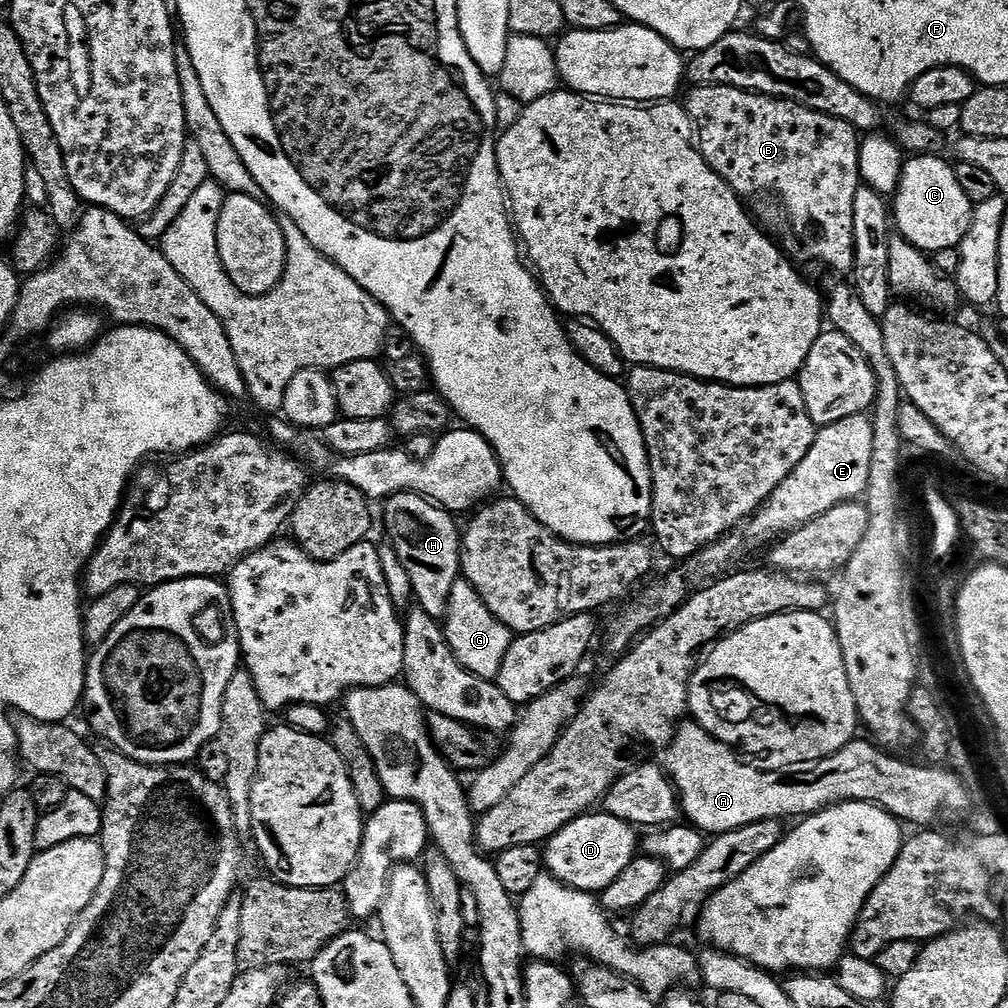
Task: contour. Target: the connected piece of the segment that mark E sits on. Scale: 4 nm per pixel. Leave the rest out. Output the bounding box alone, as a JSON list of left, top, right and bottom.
[743,415,874,544]

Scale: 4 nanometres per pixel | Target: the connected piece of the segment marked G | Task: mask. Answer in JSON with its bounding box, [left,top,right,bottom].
[442,578,514,681]

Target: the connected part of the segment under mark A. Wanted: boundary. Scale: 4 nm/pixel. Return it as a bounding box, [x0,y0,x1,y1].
[662,718,971,834]

